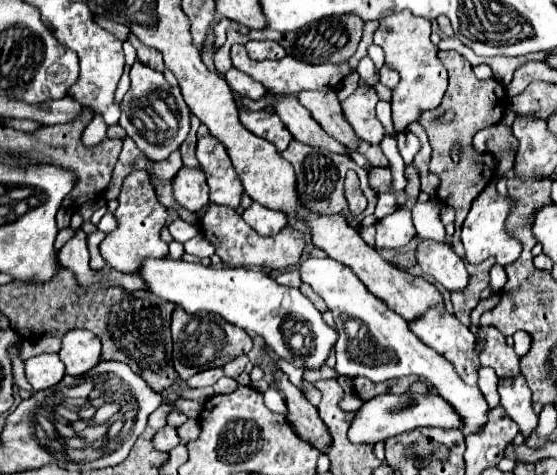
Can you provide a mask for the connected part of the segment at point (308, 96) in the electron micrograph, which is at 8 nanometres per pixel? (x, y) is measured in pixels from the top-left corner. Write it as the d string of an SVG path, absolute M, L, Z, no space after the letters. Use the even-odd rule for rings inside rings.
M304 90L304 92L298 92L296 96L298 96L298 102L312 114L312 118L322 126L322 130L328 136L356 150L356 144L360 138L354 136L352 128L348 128L348 122L344 120L344 114L340 110L340 102L334 90L326 90L326 92Z

